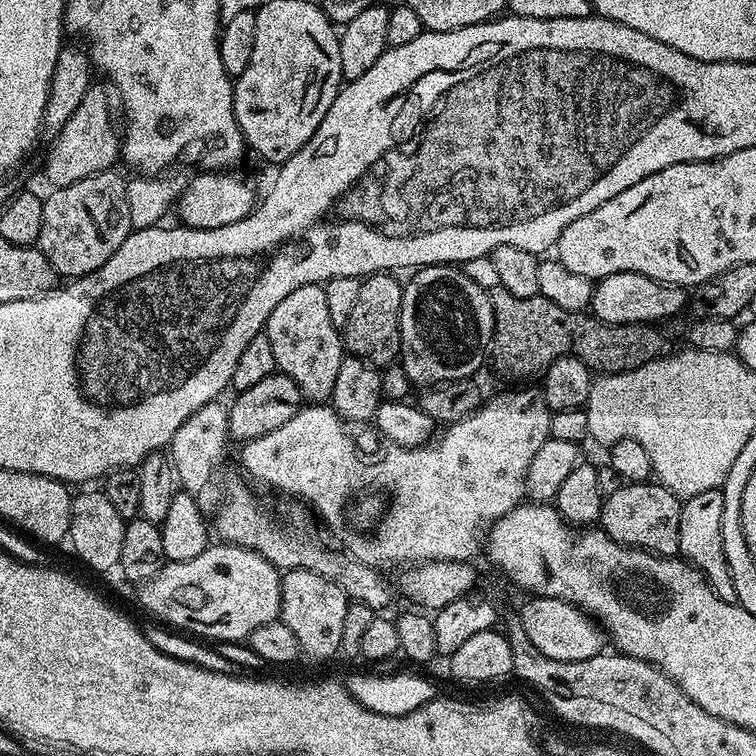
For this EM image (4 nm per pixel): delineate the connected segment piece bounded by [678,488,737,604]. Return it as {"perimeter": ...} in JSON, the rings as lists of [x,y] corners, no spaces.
{"perimeter":[[[718,488],[689,496],[681,503],[680,521],[678,522],[679,555],[704,575],[704,579],[708,581],[714,594],[718,594],[718,598],[735,604],[737,599],[734,578],[727,566],[722,544],[722,508],[723,494]]]}

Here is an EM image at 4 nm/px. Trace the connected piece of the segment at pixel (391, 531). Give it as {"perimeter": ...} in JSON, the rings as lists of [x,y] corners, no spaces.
{"perimeter":[[[516,386],[513,392],[500,392],[497,396],[492,396],[483,401],[476,411],[469,416],[464,416],[460,420],[455,420],[443,429],[444,433],[433,435],[427,444],[419,444],[417,448],[403,448],[397,444],[385,443],[381,452],[376,452],[373,456],[364,456],[364,452],[352,441],[352,436],[347,432],[345,421],[341,420],[338,413],[333,412],[328,406],[304,406],[298,414],[290,418],[290,422],[285,422],[283,426],[278,426],[278,430],[270,430],[270,434],[262,434],[262,438],[243,441],[240,452],[240,464],[248,471],[247,479],[253,485],[261,484],[264,488],[273,488],[276,492],[285,492],[288,496],[297,496],[300,500],[305,500],[314,511],[320,515],[320,520],[336,535],[336,540],[349,552],[351,559],[357,564],[363,564],[368,570],[384,570],[380,568],[392,568],[395,564],[399,566],[411,566],[413,564],[425,564],[427,560],[463,560],[471,561],[471,556],[481,555],[486,544],[486,537],[489,528],[501,520],[510,510],[519,508],[526,496],[524,479],[530,466],[530,458],[538,454],[538,446],[542,442],[550,439],[550,418],[553,411],[544,400],[544,393],[539,387]]]}

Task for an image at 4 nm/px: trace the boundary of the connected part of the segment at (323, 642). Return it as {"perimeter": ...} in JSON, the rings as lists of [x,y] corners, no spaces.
{"perimeter":[[[289,568],[283,573],[280,589],[279,619],[283,620],[290,630],[294,630],[294,638],[298,638],[300,651],[305,657],[313,656],[316,660],[328,660],[339,653],[342,642],[342,626],[345,625],[346,612],[350,596],[333,577],[323,576],[305,568]]]}

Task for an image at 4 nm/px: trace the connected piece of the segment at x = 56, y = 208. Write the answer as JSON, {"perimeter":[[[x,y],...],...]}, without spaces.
{"perimeter":[[[116,170],[99,172],[98,174],[90,174],[90,178],[82,178],[82,182],[74,182],[70,186],[62,186],[55,190],[49,191],[49,196],[43,197],[44,209],[42,210],[42,230],[38,234],[36,244],[43,256],[50,262],[50,266],[60,278],[79,278],[90,274],[94,270],[98,270],[110,258],[110,254],[114,254],[114,250],[118,250],[118,246],[122,246],[122,242],[126,242],[126,238],[133,231],[130,222],[129,203],[126,198],[127,186],[125,177],[120,177]]]}

